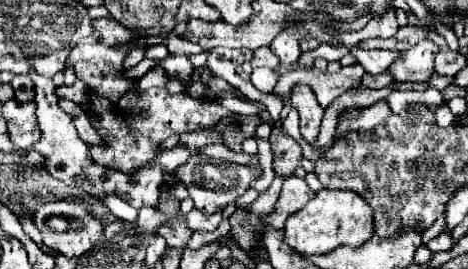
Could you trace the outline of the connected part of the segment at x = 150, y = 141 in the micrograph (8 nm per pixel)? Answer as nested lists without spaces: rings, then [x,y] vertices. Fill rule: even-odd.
[[[93,19],[93,23],[95,33],[71,49],[67,65],[75,67],[77,77],[87,85],[91,95],[91,109],[101,113],[99,135],[107,141],[107,147],[91,147],[91,159],[95,163],[127,173],[137,171],[155,157],[159,143],[171,135],[205,129],[215,125],[221,117],[231,115],[221,105],[217,105],[213,97],[193,99],[187,93],[169,95],[165,89],[157,87],[139,91],[135,81],[119,77],[123,71],[125,55],[111,49],[117,43],[127,43],[131,39],[131,31],[127,31],[115,19]]]

